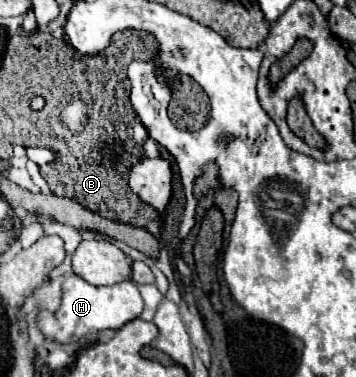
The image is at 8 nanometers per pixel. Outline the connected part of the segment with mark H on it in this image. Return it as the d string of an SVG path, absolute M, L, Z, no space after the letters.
M68 275L62 281L60 307L52 311L42 311L38 315L38 329L46 339L56 343L74 343L80 339L92 341L92 337L102 329L120 329L128 321L142 313L142 297L134 281L120 281L106 287L96 287L86 283L78 275Z

